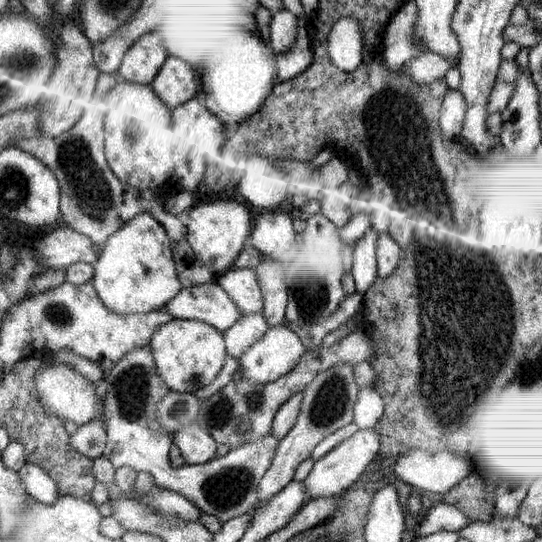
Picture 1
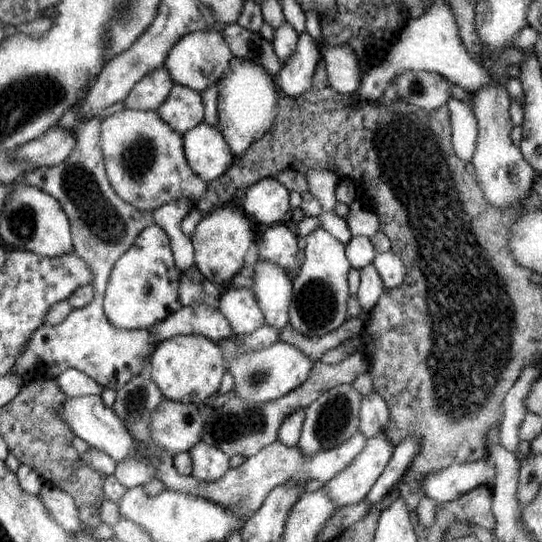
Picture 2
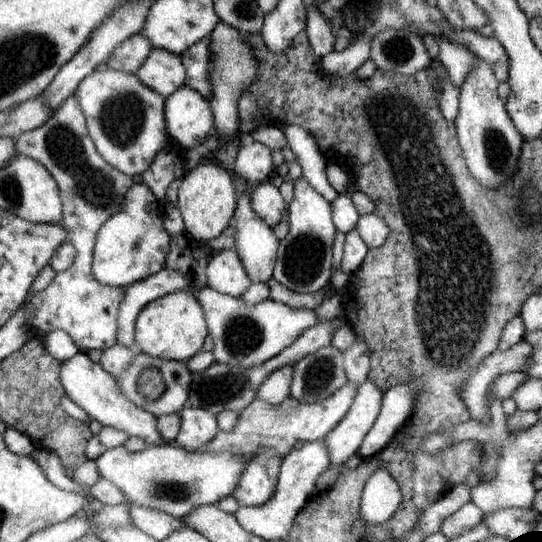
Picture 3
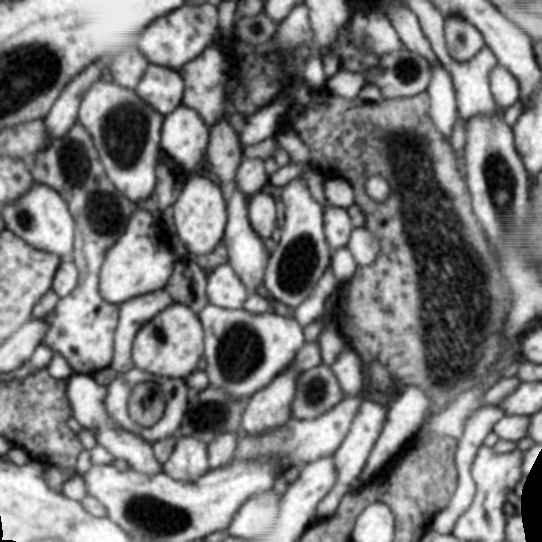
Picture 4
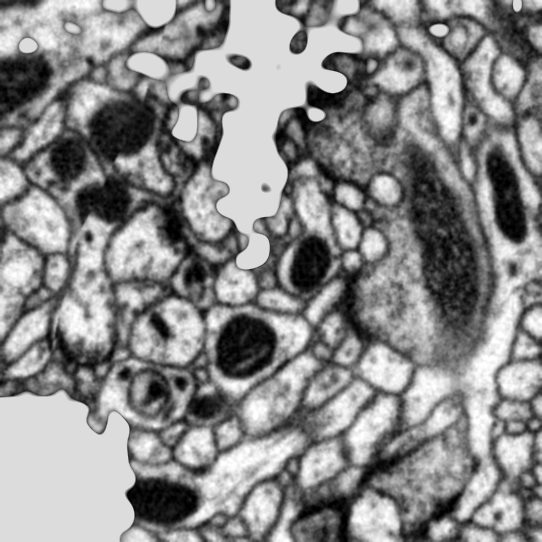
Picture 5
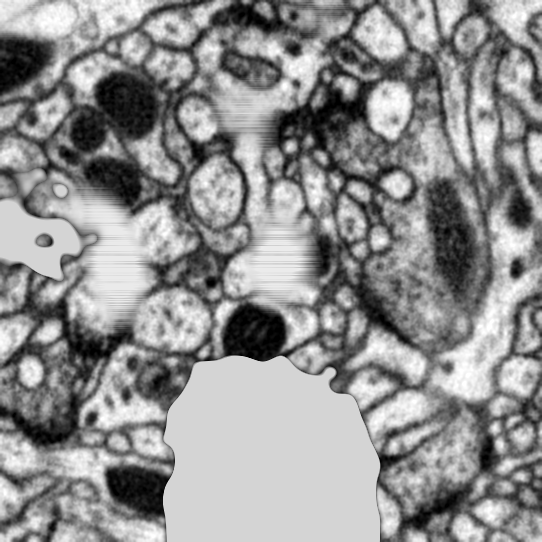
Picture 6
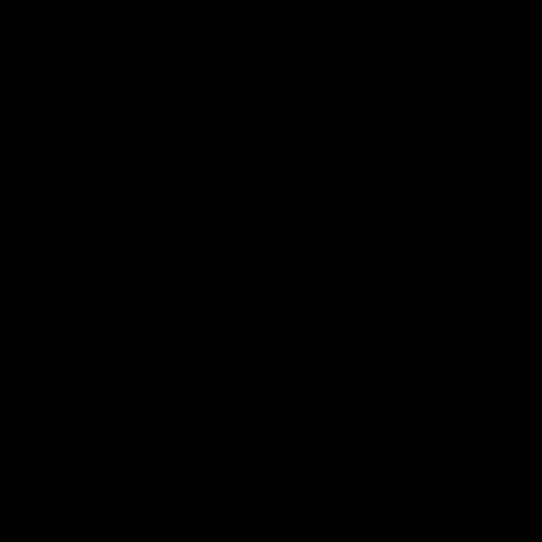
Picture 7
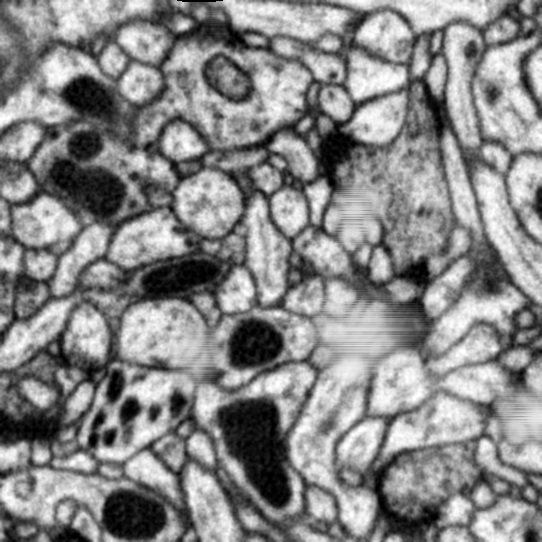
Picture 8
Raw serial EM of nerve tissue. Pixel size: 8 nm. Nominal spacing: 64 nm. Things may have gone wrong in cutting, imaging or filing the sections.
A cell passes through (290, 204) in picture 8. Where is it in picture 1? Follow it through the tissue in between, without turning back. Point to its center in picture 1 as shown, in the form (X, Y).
(273, 237)

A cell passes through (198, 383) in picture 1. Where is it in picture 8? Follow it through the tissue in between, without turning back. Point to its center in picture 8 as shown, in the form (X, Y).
(164, 332)

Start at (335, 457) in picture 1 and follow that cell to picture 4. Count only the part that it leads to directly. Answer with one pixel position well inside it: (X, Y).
(349, 459)

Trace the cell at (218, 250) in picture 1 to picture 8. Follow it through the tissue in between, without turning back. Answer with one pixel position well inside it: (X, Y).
(208, 203)

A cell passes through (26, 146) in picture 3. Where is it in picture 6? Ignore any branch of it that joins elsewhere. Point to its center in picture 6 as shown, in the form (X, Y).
(89, 150)

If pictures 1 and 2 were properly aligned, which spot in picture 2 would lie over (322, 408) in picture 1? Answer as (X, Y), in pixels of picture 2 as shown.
(330, 430)

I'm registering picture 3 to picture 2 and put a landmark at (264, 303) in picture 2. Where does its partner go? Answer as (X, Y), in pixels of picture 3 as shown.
(251, 265)

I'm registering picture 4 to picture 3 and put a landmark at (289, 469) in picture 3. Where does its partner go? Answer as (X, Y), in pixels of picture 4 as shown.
(287, 497)

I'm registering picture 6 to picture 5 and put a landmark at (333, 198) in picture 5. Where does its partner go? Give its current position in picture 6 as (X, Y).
(340, 191)

